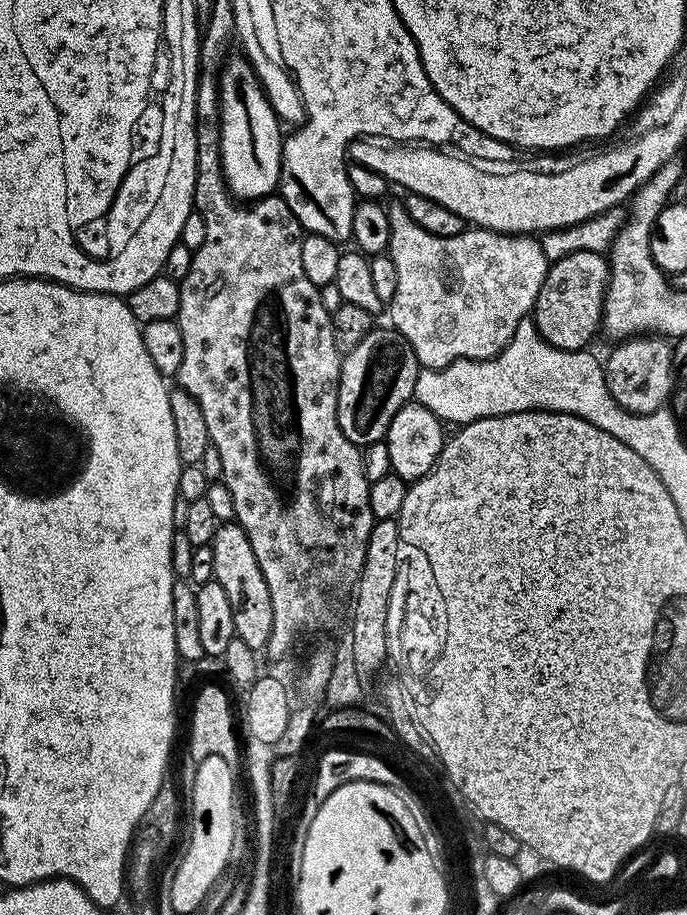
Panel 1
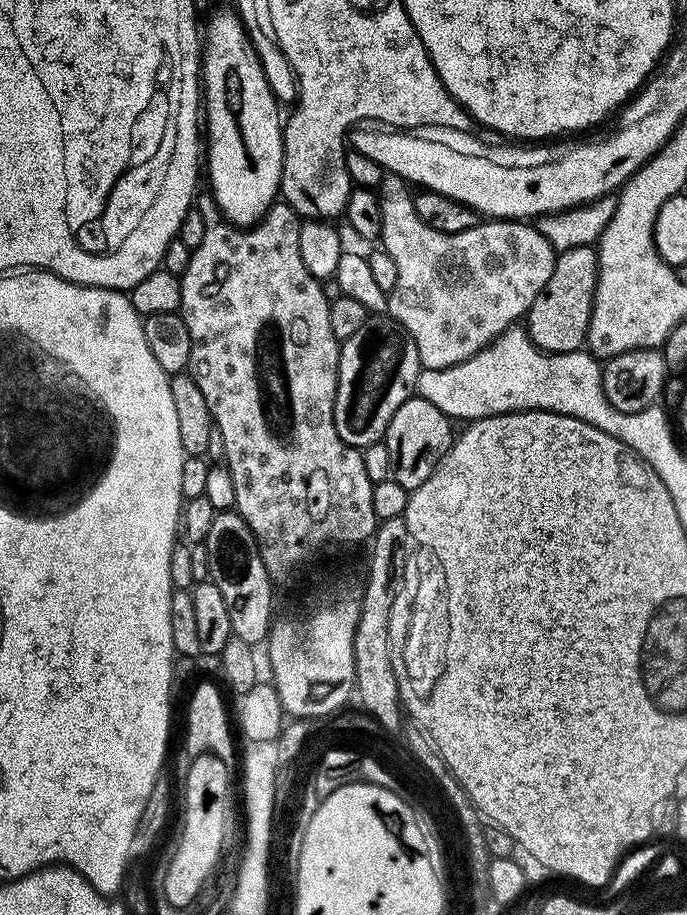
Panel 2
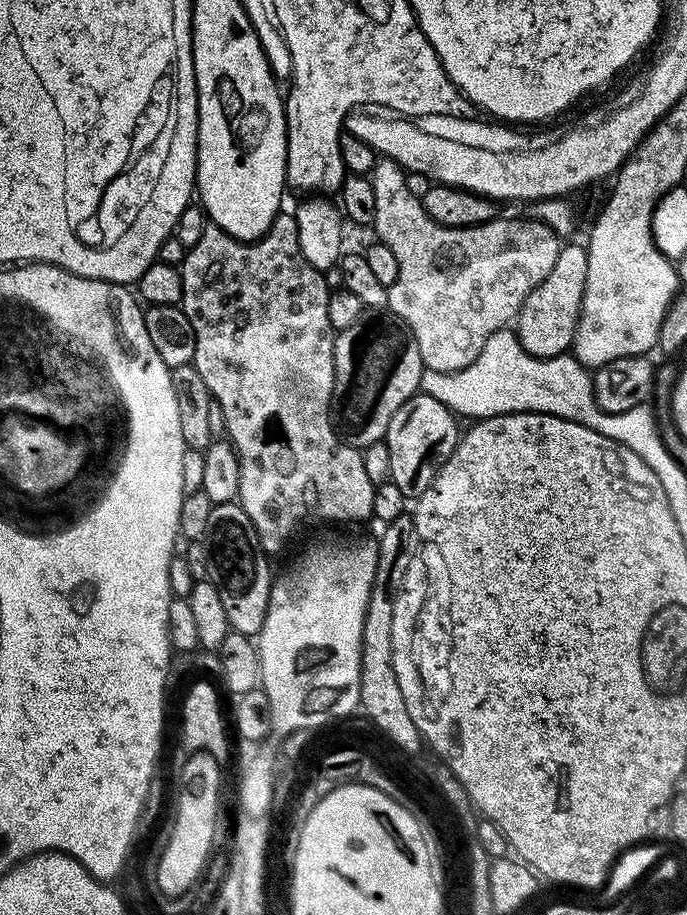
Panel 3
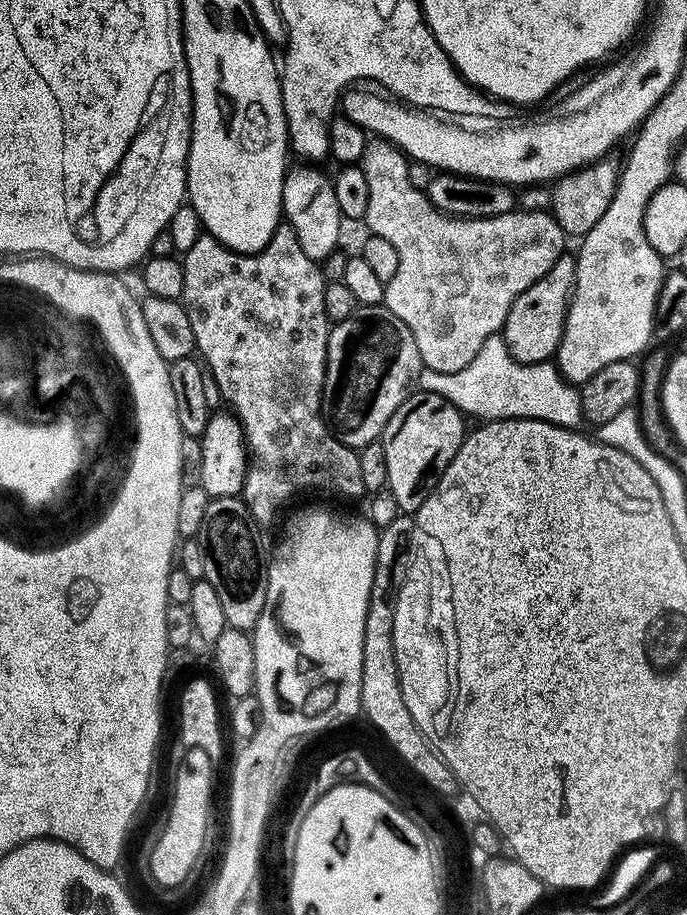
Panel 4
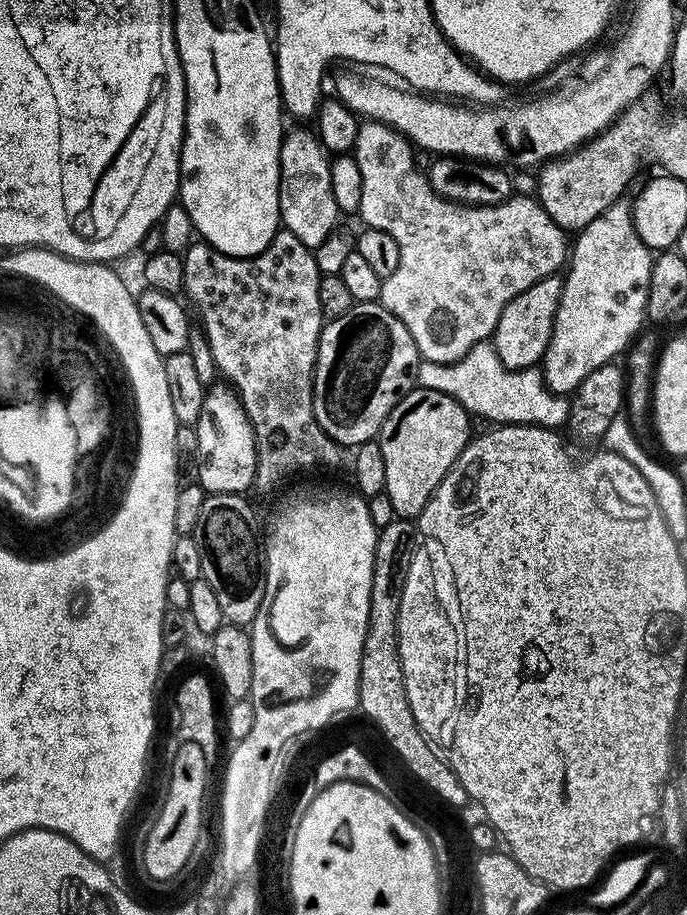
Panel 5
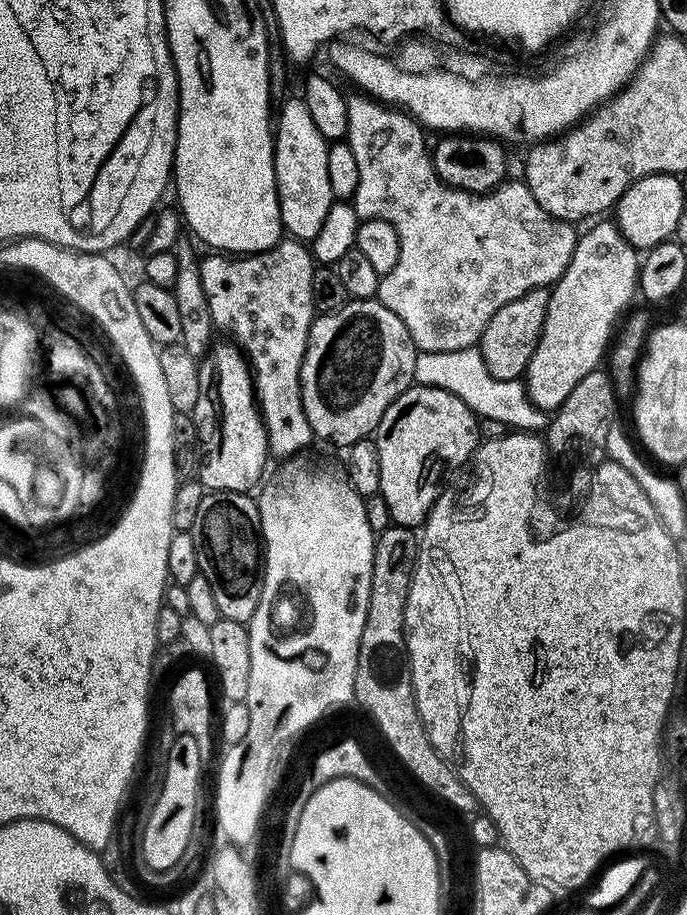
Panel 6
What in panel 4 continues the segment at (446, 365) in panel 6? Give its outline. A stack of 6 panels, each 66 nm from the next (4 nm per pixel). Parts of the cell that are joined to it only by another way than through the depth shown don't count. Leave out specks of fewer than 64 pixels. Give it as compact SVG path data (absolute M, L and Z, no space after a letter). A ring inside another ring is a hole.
M500 334L486 338L486 342L482 342L482 350L474 354L470 366L462 366L462 370L457 372L435 372L424 368L418 384L423 391L433 392L446 398L455 408L460 409L461 413L480 416L484 422L490 420L545 420L563 428L576 430L581 427L580 420L585 419L581 393L577 385L568 383L561 376L560 369L555 363L523 364L518 362L510 354L503 335Z

